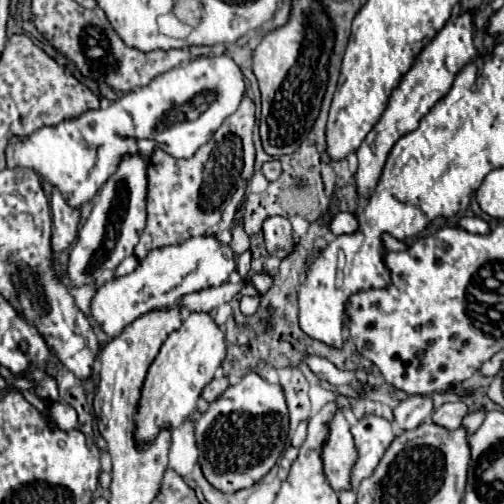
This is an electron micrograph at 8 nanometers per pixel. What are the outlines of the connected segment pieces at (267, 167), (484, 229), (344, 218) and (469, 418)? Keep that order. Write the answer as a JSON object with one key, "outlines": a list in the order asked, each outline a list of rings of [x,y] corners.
{"outlines":[[[[271,160],[271,162],[265,162],[263,168],[261,168],[263,176],[269,180],[269,182],[275,182],[279,176],[281,176],[281,162],[279,160]]],[[[477,216],[461,218],[461,228],[465,228],[471,234],[487,234],[487,232],[491,232],[489,222],[485,222],[483,218],[477,218]]],[[[341,212],[341,214],[333,216],[329,228],[331,228],[331,232],[337,234],[337,236],[339,236],[339,234],[353,234],[353,232],[357,230],[357,218],[355,218],[353,214]]],[[[479,408],[479,410],[475,410],[475,412],[469,412],[469,414],[463,418],[463,426],[467,428],[467,434],[473,434],[483,420],[485,420],[485,410],[483,410],[483,408]]]]}

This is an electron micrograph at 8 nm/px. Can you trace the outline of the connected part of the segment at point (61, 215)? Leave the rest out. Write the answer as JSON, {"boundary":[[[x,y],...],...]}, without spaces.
{"boundary":[[[53,190],[51,194],[51,214],[53,214],[53,234],[51,234],[51,252],[53,258],[69,248],[69,244],[77,236],[81,208],[71,208],[59,190]]]}

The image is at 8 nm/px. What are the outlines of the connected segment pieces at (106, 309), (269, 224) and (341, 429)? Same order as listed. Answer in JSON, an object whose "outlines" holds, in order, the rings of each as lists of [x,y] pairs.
{"outlines":[[[[213,236],[191,238],[183,244],[157,248],[127,276],[115,276],[97,288],[91,300],[91,318],[101,326],[107,336],[117,336],[135,318],[149,310],[173,306],[181,296],[199,292],[203,288],[221,286],[235,270],[235,254],[227,244],[221,244]]],[[[283,216],[267,218],[263,224],[263,234],[265,234],[267,252],[279,260],[287,258],[289,252],[295,248],[293,228],[289,218],[283,218]]],[[[339,410],[329,424],[329,438],[323,448],[323,468],[333,490],[351,490],[351,468],[357,460],[357,448],[349,424]]]]}

